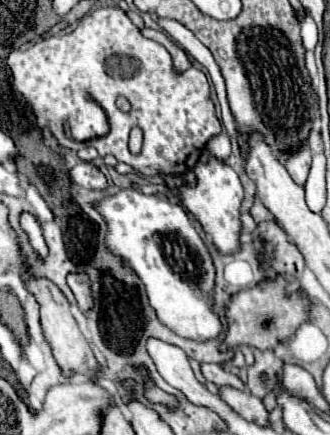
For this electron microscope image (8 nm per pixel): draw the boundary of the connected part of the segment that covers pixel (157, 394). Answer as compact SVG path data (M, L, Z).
M152 382L146 384L146 398L148 398L150 402L158 402L158 404L164 404L164 406L170 406L170 408L176 406L176 398L170 396L170 394L166 394L164 390L156 388Z

